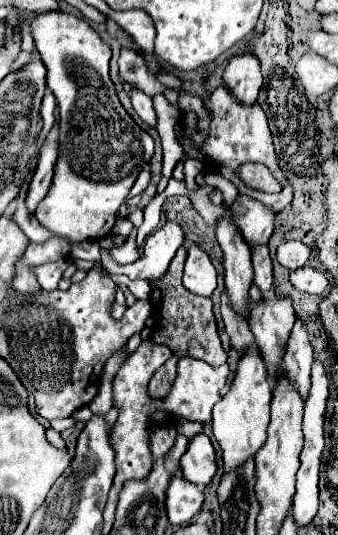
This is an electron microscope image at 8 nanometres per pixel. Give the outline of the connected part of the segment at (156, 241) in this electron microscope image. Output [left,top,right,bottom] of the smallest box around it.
[99,221,185,281]

